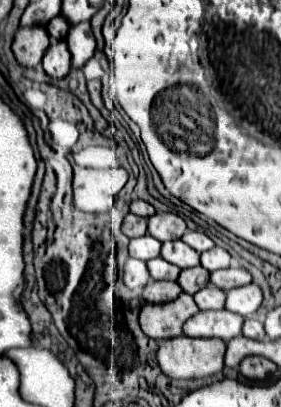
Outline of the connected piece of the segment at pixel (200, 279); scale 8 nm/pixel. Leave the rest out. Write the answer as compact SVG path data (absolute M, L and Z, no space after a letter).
M194 267L194 269L186 269L180 273L178 283L184 287L186 293L194 295L196 291L200 291L204 285L210 283L210 273L204 271L204 267Z

